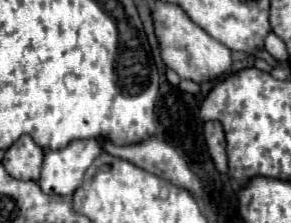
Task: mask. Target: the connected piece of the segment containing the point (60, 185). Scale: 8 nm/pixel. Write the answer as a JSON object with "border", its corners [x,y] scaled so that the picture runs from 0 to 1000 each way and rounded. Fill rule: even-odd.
{"border":[[[265,623],[196,677],[155,677],[141,857],[168,874],[244,874],[285,812],[299,749],[347,686],[333,623]]]}

